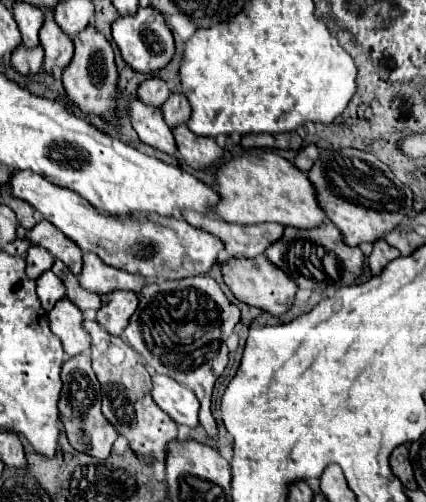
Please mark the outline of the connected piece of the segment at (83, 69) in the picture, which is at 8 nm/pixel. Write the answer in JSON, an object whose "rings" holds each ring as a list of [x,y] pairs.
{"rings":[[[89,24],[81,36],[73,40],[75,52],[69,66],[63,68],[63,86],[67,96],[87,114],[103,116],[115,122],[115,96],[117,96],[117,66],[113,62],[113,48],[105,36]]]}

